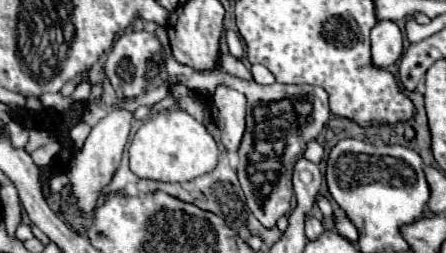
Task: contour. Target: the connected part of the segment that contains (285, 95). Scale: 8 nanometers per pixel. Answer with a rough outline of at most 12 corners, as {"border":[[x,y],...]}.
{"border":[[178,63],[172,83],[248,99],[238,179],[248,207],[274,227],[292,201],[292,167],[324,129],[316,85],[258,85],[222,67]]}

